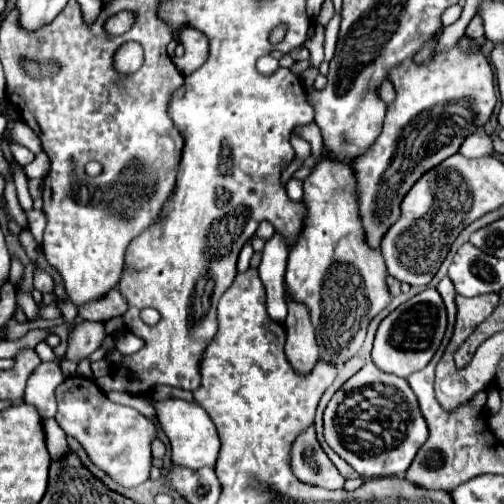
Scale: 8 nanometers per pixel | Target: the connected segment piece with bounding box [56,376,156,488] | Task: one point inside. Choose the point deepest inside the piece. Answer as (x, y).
(117, 438)

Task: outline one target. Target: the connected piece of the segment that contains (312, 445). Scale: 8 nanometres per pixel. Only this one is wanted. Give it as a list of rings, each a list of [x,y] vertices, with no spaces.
[[[314,424],[300,432],[294,440],[290,450],[290,468],[294,476],[306,484],[328,490],[344,488],[344,476],[336,470],[326,452],[320,448]]]

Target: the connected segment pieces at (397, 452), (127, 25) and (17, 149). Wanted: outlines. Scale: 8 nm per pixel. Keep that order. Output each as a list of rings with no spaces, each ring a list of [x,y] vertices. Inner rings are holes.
[[[370,362],[358,374],[354,374],[330,400],[328,408],[324,410],[324,436],[332,450],[344,458],[362,478],[402,476],[412,464],[424,440],[428,440],[428,424],[420,412],[418,400],[408,380],[396,374],[386,374]]]
[[[118,12],[106,22],[106,32],[112,34],[112,36],[124,34],[134,26],[134,22],[136,22],[136,14],[134,12]]]
[[[10,144],[10,152],[12,152],[14,160],[18,164],[22,164],[22,166],[26,166],[26,164],[30,164],[34,160],[34,154],[28,148],[20,146],[20,144]]]

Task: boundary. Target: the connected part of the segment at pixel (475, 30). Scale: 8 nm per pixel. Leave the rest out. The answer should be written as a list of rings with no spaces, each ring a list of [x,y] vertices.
[[[474,16],[474,18],[470,20],[470,24],[468,24],[468,28],[466,28],[466,36],[472,38],[472,40],[484,36],[484,26],[482,26],[482,20],[480,20],[478,16]]]

